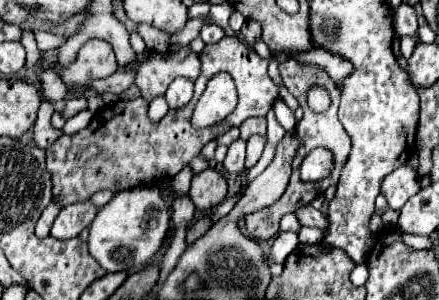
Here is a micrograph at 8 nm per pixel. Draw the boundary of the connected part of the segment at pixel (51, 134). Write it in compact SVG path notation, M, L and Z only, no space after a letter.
M41 102L39 106L39 112L37 112L37 120L31 128L33 132L33 142L37 148L47 148L51 146L57 138L63 136L63 130L61 128L53 128L51 124L51 114L53 114L53 106L47 104L47 102Z

